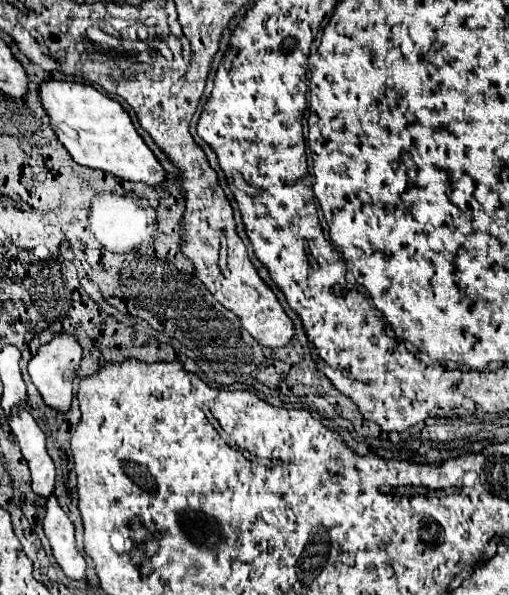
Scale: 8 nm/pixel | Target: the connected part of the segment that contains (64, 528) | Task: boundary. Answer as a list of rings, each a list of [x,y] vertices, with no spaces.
[[[57,497],[47,499],[47,515],[43,519],[43,531],[51,543],[53,555],[61,565],[63,573],[71,579],[85,577],[85,559],[75,543],[75,527],[67,513],[57,503]]]

